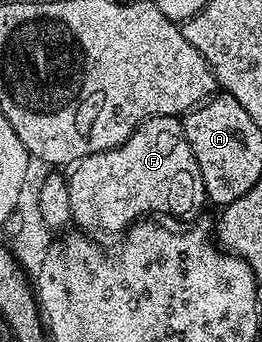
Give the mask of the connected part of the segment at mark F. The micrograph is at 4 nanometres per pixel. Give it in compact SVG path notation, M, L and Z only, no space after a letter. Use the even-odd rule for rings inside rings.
M178 117L148 119L138 126L137 131L124 144L108 151L93 153L77 162L69 170L68 180L73 224L79 230L93 231L95 234L118 232L121 234L135 221L147 215L158 215L154 213L171 213L174 217L190 217L193 213L200 212L202 204L207 204L208 201L204 179L196 163L196 155L192 155L192 147L188 147L188 139L184 135L182 123Z

